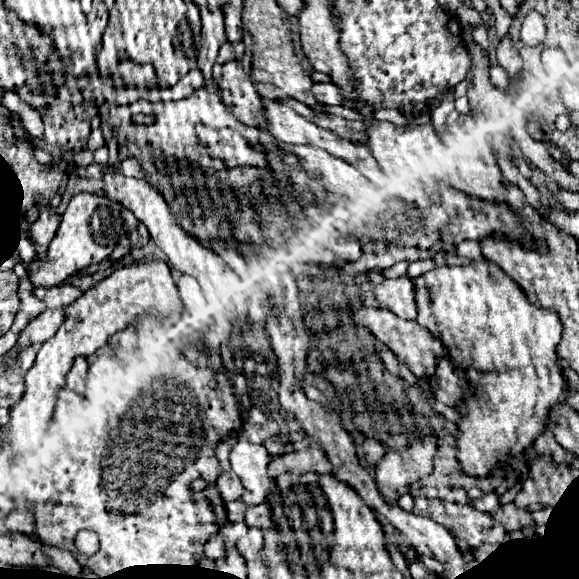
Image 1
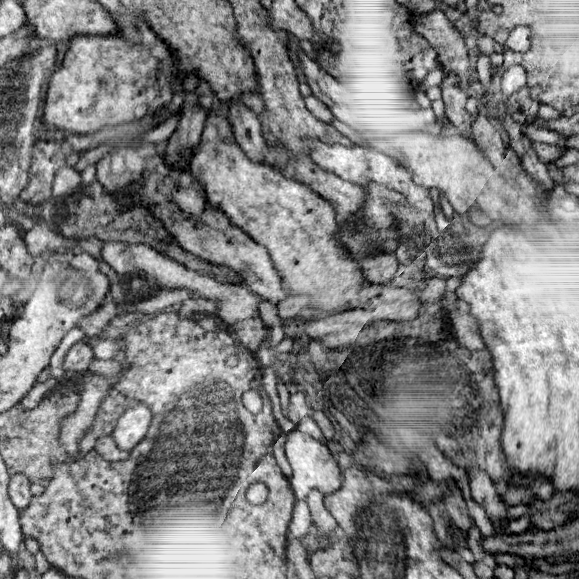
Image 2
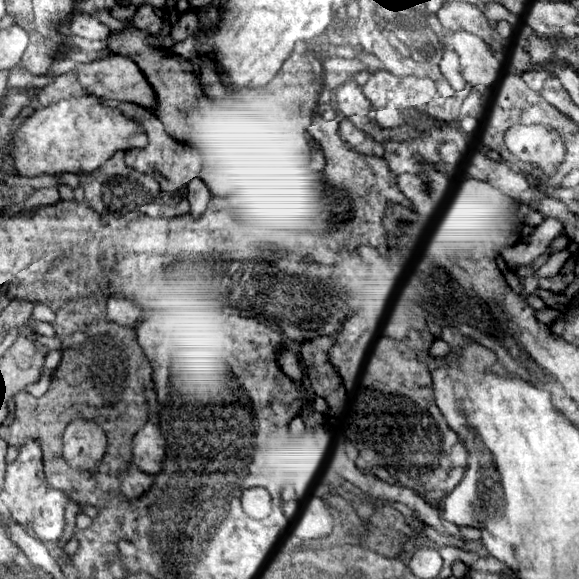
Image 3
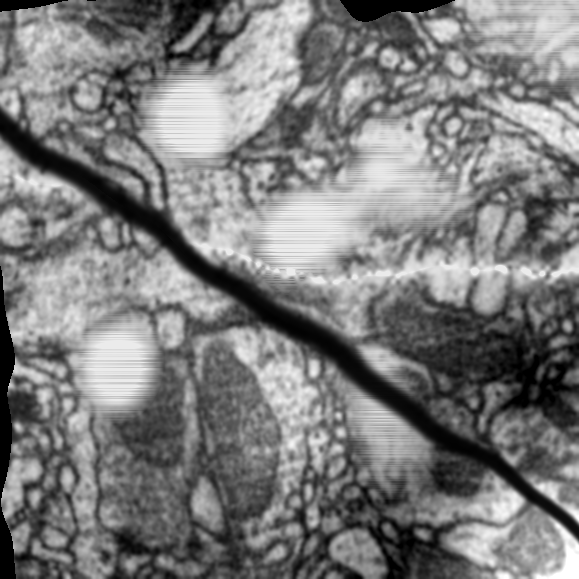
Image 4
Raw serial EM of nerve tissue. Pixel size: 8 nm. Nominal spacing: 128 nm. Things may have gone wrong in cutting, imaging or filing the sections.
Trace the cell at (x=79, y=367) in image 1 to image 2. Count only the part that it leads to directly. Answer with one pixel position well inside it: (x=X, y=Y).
(x=107, y=448)

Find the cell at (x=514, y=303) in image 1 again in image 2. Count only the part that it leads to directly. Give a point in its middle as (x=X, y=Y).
(x=553, y=342)

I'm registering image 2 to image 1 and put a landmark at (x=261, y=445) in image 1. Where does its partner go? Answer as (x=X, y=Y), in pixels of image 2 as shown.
(x=302, y=429)

